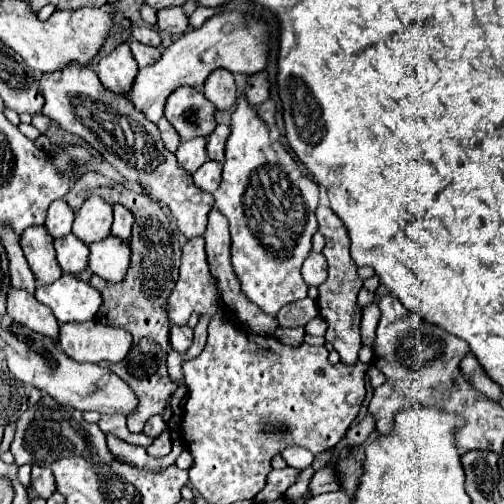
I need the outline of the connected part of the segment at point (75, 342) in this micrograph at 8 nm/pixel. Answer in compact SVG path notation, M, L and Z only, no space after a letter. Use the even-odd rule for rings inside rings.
M98 321L60 325L58 343L62 351L80 363L100 363L102 359L118 363L130 351L132 335L120 327Z

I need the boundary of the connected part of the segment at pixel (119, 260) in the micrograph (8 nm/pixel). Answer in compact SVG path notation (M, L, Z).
M108 235L102 241L90 245L90 261L88 267L92 273L100 275L110 283L118 283L124 279L130 263L130 247L124 239Z

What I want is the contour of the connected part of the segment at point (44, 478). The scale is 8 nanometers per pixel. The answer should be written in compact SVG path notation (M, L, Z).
M34 465L32 467L32 481L30 481L30 487L28 487L28 497L30 499L34 499L34 497L48 499L52 495L52 491L56 491L52 471Z

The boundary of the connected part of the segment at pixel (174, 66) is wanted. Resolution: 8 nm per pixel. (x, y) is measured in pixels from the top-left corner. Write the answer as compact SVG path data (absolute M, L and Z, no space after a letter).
M242 13L214 15L202 27L192 29L184 33L180 39L176 39L156 63L142 67L132 87L124 93L124 99L128 99L140 113L144 113L148 121L158 123L158 119L164 113L164 103L174 89L182 85L200 87L204 79L218 67L226 67L232 73L244 75L256 73L266 67L266 57L268 47L264 23L258 23Z

